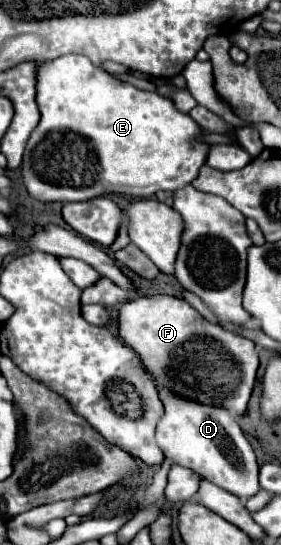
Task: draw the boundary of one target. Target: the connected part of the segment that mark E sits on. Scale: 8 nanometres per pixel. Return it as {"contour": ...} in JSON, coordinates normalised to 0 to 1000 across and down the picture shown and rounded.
{"contour":[[[285,99],[135,114],[128,187],[142,198],[142,231],[128,231],[100,253],[78,294],[78,330],[100,356],[142,371],[285,371],[377,356],[541,363],[569,349],[619,352],[705,323],[747,272],[740,264],[690,261],[726,239],[669,209],[633,206],[598,180],[427,150],[399,136],[327,121],[327,114]]]}

